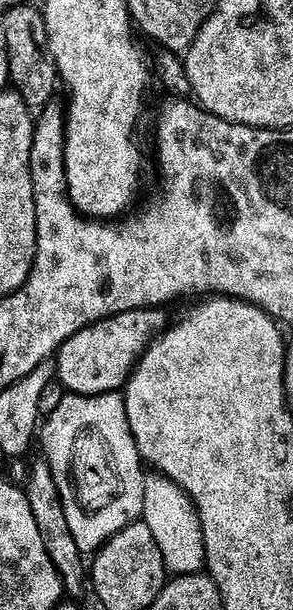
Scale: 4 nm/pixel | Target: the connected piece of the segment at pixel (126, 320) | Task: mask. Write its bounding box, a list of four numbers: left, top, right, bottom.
[54,307,170,397]

